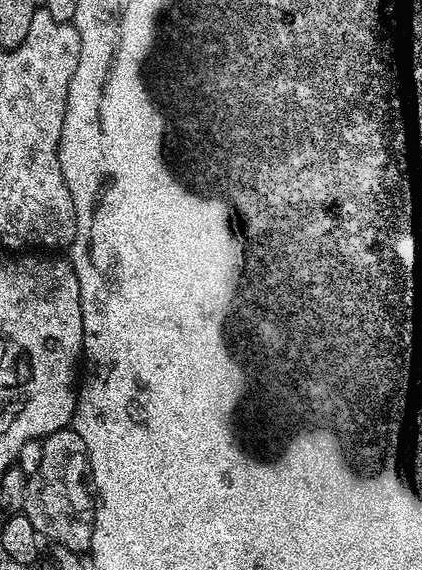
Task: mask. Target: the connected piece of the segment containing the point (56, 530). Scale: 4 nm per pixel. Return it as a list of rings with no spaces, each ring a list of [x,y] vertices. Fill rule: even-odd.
[[[68,426],[42,440],[43,457],[36,475],[30,477],[26,486],[25,502],[22,515],[29,518],[33,528],[47,541],[53,541],[58,547],[67,548],[71,552],[85,554],[90,551],[92,530],[94,528],[95,498],[88,482],[90,464],[87,458],[87,447],[74,427]]]

